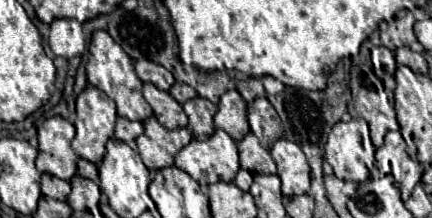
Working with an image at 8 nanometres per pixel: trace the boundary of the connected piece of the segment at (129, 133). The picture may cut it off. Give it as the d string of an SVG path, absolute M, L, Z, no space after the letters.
M118 117L118 121L116 121L116 131L114 131L114 137L116 137L116 139L132 145L134 139L136 139L138 135L142 135L142 133L144 133L142 123L138 123L138 121L128 121L128 119L124 119L124 117Z

